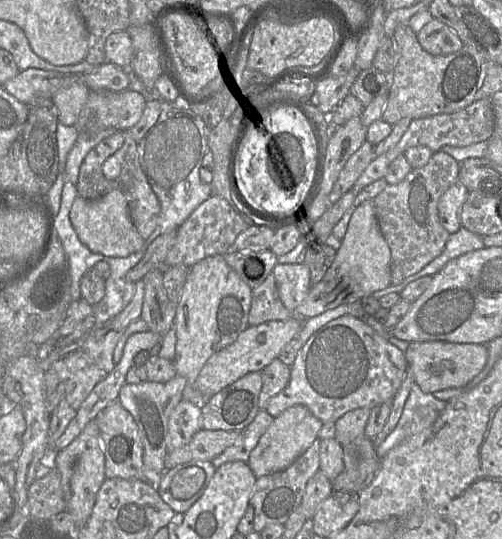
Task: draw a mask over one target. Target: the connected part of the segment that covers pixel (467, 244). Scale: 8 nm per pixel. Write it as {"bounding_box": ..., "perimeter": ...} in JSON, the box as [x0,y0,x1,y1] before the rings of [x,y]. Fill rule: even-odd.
{"bounding_box":[372,227,484,300],"perimeter":[[[462,227],[455,233],[449,235],[447,243],[443,252],[427,264],[422,270],[404,279],[402,283],[397,285],[389,285],[385,289],[375,291],[372,296],[378,300],[389,293],[398,293],[411,282],[426,276],[438,273],[444,266],[452,259],[455,259],[468,252],[484,248],[483,238],[477,234],[472,233],[465,227]]]}

